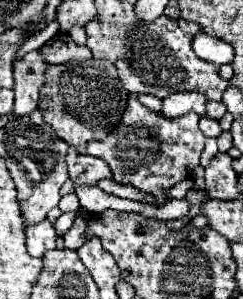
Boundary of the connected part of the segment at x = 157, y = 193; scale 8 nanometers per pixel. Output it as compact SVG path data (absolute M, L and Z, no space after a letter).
M129 95L125 115L121 123L101 141L87 143L87 155L103 159L113 171L113 181L121 185L133 185L141 193L153 195L151 205L161 207L167 203L167 191L191 175L191 167L199 163L205 137L199 129L199 115L181 115L177 119L165 119L143 107L137 95Z

